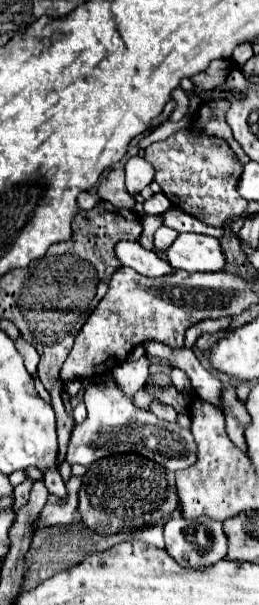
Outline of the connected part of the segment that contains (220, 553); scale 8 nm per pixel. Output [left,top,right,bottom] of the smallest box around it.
[164,519,228,569]

